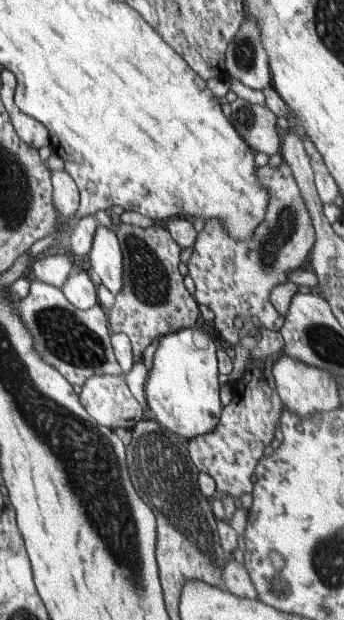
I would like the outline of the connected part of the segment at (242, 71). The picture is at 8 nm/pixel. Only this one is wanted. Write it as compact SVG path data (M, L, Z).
M245 16L235 38L225 53L227 79L241 81L254 89L272 85L269 57L260 42L261 29L256 18Z

